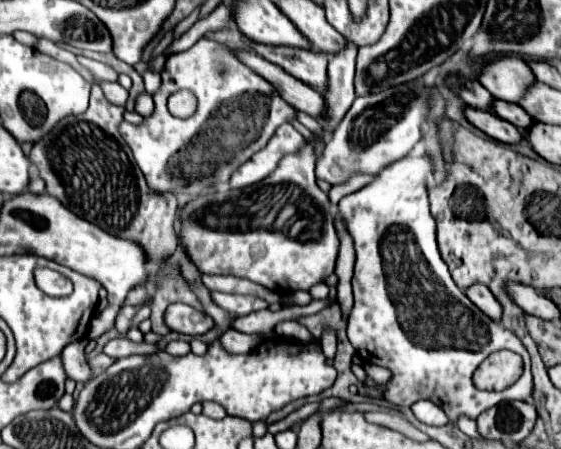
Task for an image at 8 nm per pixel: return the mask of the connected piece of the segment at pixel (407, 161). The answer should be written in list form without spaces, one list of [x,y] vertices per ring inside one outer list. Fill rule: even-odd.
[[[427,155],[403,157],[389,167],[385,167],[369,185],[343,197],[337,205],[337,217],[345,223],[347,233],[355,247],[355,275],[353,275],[353,295],[355,307],[349,315],[347,337],[365,363],[373,363],[391,371],[391,379],[385,383],[383,397],[397,407],[411,407],[419,399],[429,399],[437,403],[451,423],[459,417],[477,419],[489,407],[509,399],[527,401],[533,393],[531,361],[525,345],[501,323],[489,319],[481,313],[465,293],[453,283],[445,261],[439,255],[435,241],[435,219],[429,213],[427,201],[427,177],[431,175],[431,161]],[[509,349],[523,357],[523,375],[517,383],[501,393],[479,391],[473,385],[475,369],[495,351]]]

